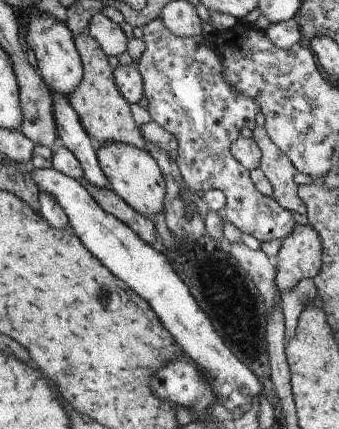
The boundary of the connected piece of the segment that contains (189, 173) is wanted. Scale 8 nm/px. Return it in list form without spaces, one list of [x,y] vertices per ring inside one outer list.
[[[162,17],[153,19],[142,27],[145,51],[136,63],[144,84],[144,94],[149,102],[149,114],[161,128],[169,131],[179,145],[177,167],[182,181],[194,193],[203,194],[219,189],[227,198],[222,215],[244,234],[249,234],[259,242],[270,242],[287,238],[296,225],[291,212],[284,209],[273,198],[265,197],[252,183],[250,172],[231,154],[230,146],[240,137],[242,128],[256,127],[255,117],[260,111],[253,99],[237,94],[222,77],[222,66],[218,55],[207,44],[203,36],[183,38],[166,29]]]

